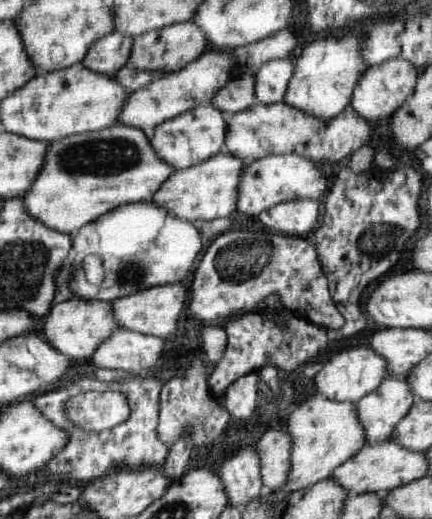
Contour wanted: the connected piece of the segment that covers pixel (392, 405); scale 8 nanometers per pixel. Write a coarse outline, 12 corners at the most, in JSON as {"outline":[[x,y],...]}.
{"outline":[[387,376],[356,401],[367,444],[392,441],[416,400]]}

